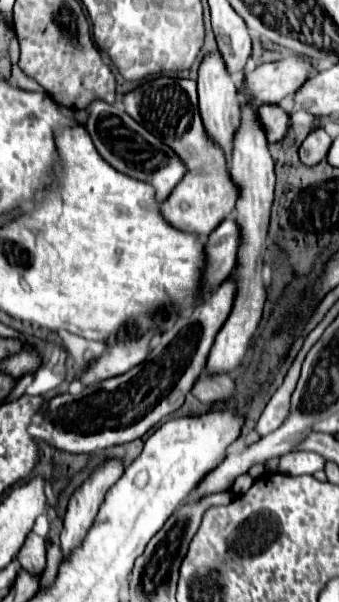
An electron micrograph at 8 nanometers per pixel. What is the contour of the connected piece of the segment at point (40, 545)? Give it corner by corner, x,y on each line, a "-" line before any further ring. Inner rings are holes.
30,531
22,549
18,551
18,561
30,573
40,575
46,567
46,539
36,535
34,531

